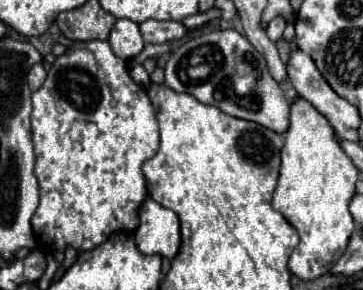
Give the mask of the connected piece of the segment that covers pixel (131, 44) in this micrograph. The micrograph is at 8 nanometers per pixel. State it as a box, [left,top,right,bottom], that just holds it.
[108,19,144,61]

